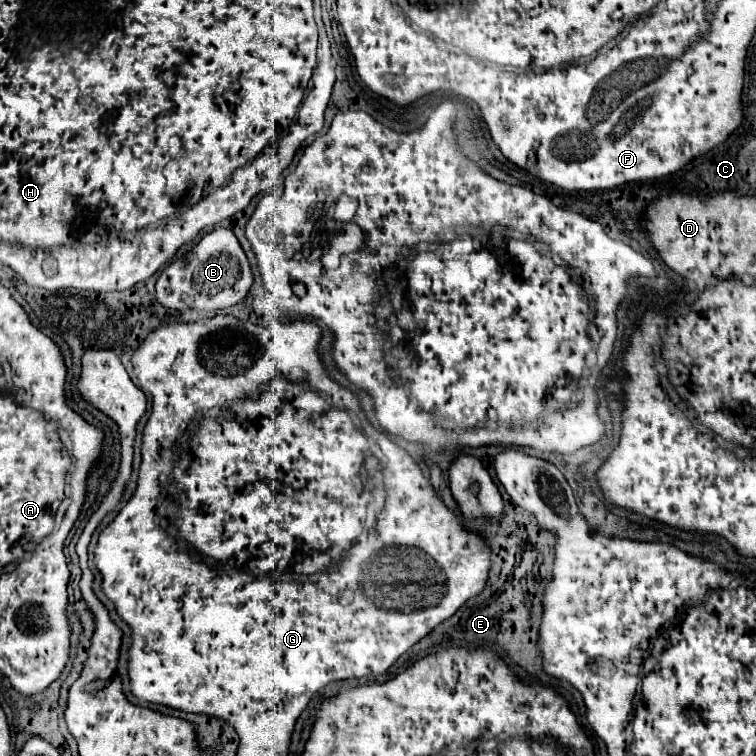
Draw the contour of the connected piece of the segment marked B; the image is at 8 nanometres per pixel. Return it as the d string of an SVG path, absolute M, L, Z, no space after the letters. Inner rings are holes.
M216 228L210 234L204 234L196 244L196 258L190 264L182 260L166 266L156 282L156 300L172 310L222 310L240 302L254 278L250 272L248 258L236 240L234 232L228 228Z

